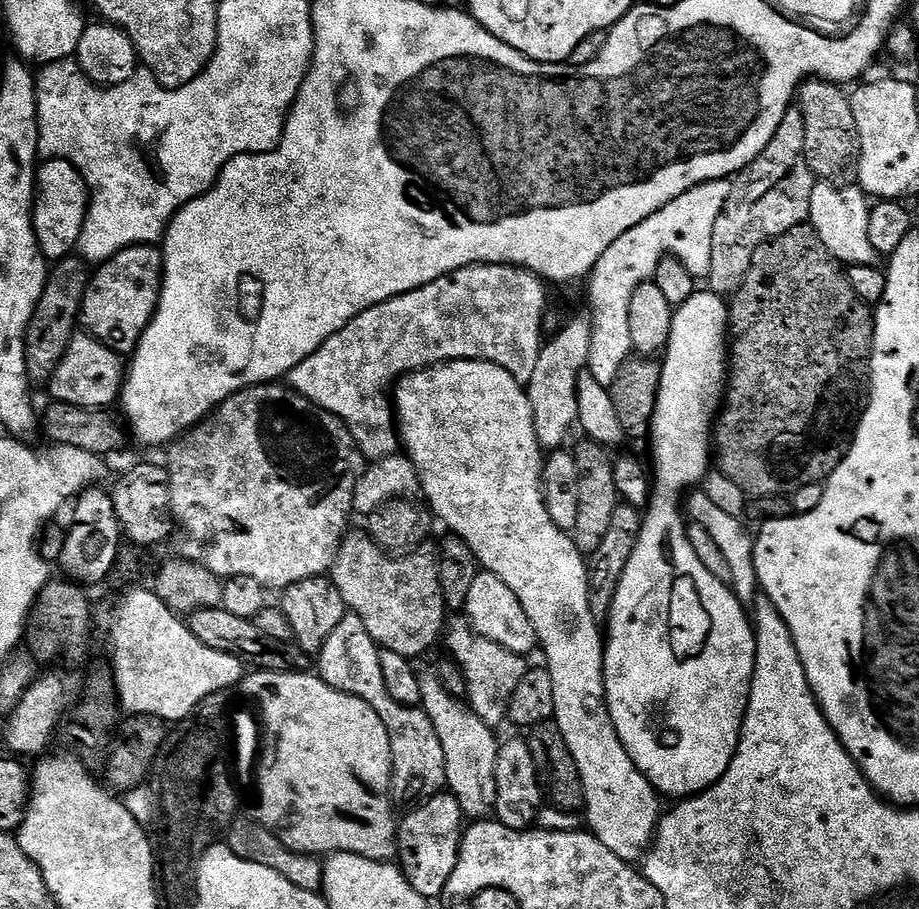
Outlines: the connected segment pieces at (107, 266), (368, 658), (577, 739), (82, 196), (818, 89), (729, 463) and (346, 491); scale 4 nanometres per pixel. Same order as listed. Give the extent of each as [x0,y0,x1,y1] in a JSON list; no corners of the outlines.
[[79,244,164,354],[318,614,446,806],[394,360,662,862],[32,158,88,260],[798,78,862,182],[714,222,876,498],[166,383,366,590]]

